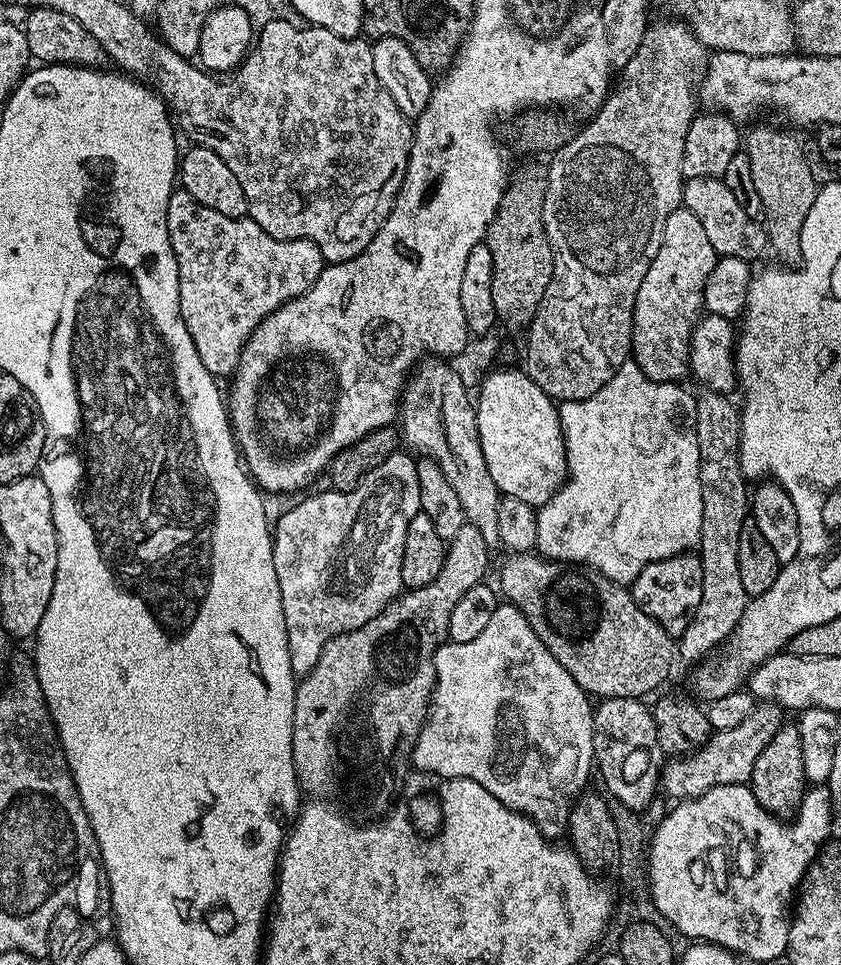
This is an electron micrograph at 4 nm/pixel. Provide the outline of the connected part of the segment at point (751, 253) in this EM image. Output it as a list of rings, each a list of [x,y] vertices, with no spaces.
[[[711,176],[689,179],[684,185],[682,204],[698,217],[698,222],[702,222],[702,227],[710,238],[710,246],[714,246],[717,257],[733,256],[755,262],[763,254],[764,248],[766,252],[769,247],[765,225],[757,217],[742,210],[738,198],[730,194],[730,186],[726,186],[723,179]]]

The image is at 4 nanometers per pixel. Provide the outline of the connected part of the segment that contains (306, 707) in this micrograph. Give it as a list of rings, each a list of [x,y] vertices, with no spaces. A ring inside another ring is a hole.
[[[465,524],[460,527],[458,534],[453,540],[447,541],[442,570],[438,570],[438,578],[421,588],[409,588],[403,594],[396,597],[392,603],[385,606],[370,622],[358,626],[349,632],[343,632],[335,636],[322,650],[314,670],[310,670],[307,676],[303,677],[296,685],[296,697],[294,698],[294,730],[292,731],[292,757],[294,758],[294,770],[296,771],[296,781],[299,782],[301,789],[305,793],[309,792],[309,797],[319,798],[325,802],[335,802],[343,806],[349,813],[355,814],[360,818],[380,818],[393,807],[394,788],[392,792],[392,759],[396,756],[396,751],[400,748],[400,739],[409,732],[415,733],[423,728],[425,719],[430,707],[432,690],[436,687],[436,667],[433,658],[436,657],[436,651],[440,645],[445,643],[448,627],[450,626],[450,614],[454,614],[454,606],[458,606],[458,598],[470,590],[470,586],[481,583],[488,572],[488,552],[490,545],[486,538],[478,531],[478,526]]]

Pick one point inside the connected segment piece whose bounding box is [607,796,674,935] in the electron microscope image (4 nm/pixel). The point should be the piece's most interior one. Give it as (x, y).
(635, 827)

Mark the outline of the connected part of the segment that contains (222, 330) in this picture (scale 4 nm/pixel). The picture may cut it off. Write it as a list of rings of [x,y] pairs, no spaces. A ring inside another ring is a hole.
[[[183,190],[173,191],[168,203],[168,233],[178,262],[178,298],[182,322],[186,322],[190,338],[194,338],[202,366],[206,366],[206,370],[210,370],[210,374],[217,378],[231,377],[256,327],[286,302],[298,298],[303,292],[309,292],[326,267],[322,250],[318,250],[314,242],[279,240],[266,234],[258,222],[250,218],[226,218],[226,214],[218,214],[218,210],[202,206]]]

